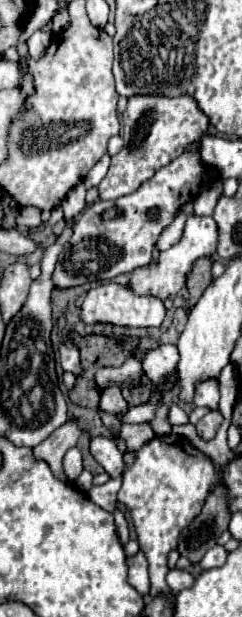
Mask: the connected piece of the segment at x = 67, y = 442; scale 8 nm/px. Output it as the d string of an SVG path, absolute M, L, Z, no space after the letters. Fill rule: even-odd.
M66 422L62 428L58 428L58 432L54 432L54 436L50 436L50 440L44 440L42 444L38 444L38 448L32 450L34 458L44 460L56 478L66 480L62 472L62 458L72 446L78 444L78 438L80 430L76 422Z

